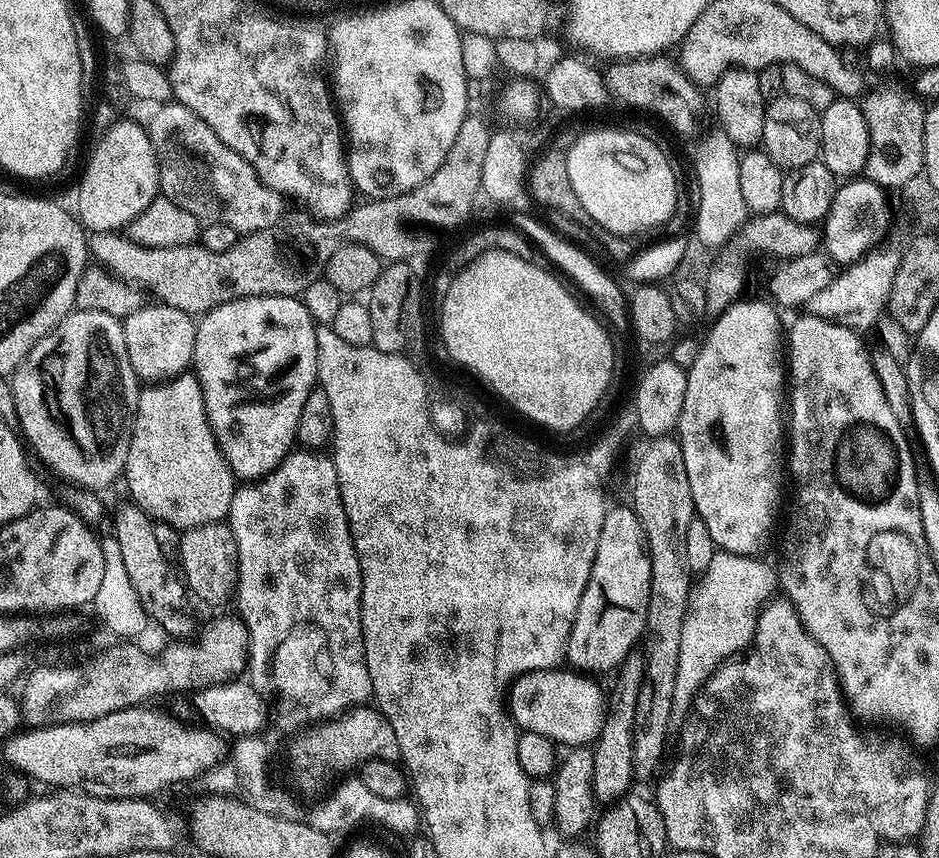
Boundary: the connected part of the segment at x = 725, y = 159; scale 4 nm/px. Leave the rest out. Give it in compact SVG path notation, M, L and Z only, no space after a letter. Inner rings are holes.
M723 131L716 133L705 142L696 156L696 184L700 187L700 205L694 208L696 236L708 248L720 248L732 235L743 229L750 213L742 199L742 185L738 182L740 156L737 145Z

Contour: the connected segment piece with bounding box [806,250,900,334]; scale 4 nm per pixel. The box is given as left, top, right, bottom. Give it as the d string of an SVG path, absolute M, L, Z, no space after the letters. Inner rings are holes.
M873 250L863 260L847 265L843 271L836 275L834 282L830 282L830 286L826 286L826 290L822 290L819 294L814 294L814 298L810 298L810 302L806 306L807 311L813 316L820 316L822 319L835 324L854 328L861 334L867 333L867 328L875 329L885 315L890 290L894 286L894 274L900 261L900 257L895 251L893 253L880 251L884 250Z

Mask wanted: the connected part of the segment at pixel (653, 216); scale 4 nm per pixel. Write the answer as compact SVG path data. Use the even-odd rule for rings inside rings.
M600 128L597 132L580 132L575 142L567 148L570 186L582 202L588 220L597 224L597 229L612 232L615 236L635 237L635 232L648 232L651 228L663 229L675 214L676 172L672 169L672 160L658 146L635 130L619 132L616 128Z

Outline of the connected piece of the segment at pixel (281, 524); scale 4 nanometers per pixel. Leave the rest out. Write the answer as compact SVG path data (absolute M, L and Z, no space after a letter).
M316 450L289 452L269 476L237 487L226 523L238 546L234 605L248 627L246 676L255 692L270 705L274 724L302 730L351 708L367 705L372 683L364 661L360 621L360 559L354 550L331 455Z

